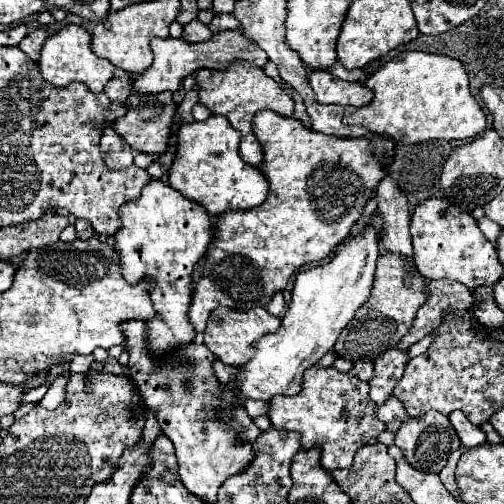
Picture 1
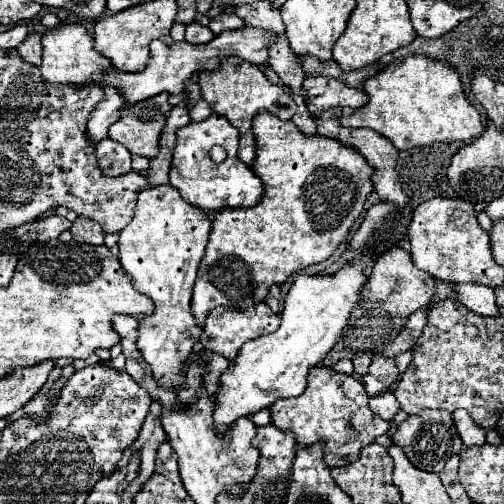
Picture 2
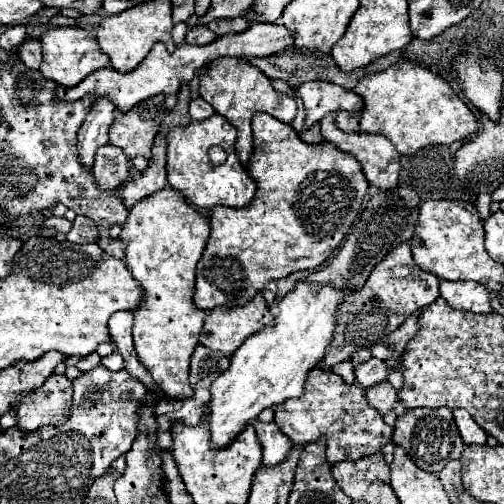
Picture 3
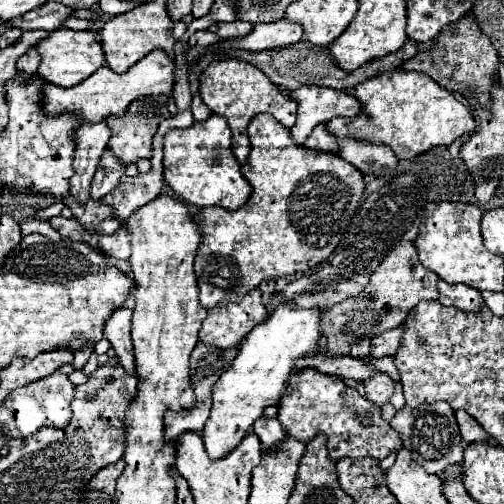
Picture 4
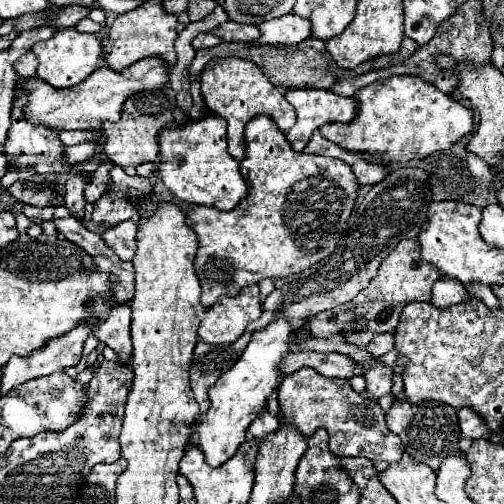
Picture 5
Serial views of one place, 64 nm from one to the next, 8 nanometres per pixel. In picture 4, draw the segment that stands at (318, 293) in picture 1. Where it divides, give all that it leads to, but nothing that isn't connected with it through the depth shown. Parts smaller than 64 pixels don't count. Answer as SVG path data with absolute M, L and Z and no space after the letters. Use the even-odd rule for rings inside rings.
M286 302L282 306L276 308L276 312L262 324L258 324L242 342L238 356L234 358L232 366L218 378L218 382L212 388L212 410L210 410L210 418L204 424L202 430L202 442L206 448L206 454L210 460L220 460L224 456L228 456L228 452L232 452L232 448L236 448L240 444L240 440L248 434L248 426L254 424L254 420L258 420L264 412L266 406L274 406L278 404L280 396L288 390L286 382L290 380L290 376L294 376L294 362L306 354L318 352L318 338L320 338L320 310L294 310L292 302Z

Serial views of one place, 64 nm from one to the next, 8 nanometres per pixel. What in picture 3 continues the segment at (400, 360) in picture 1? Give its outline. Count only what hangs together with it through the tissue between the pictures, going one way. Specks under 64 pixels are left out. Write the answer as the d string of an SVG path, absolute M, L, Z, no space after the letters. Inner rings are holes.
M370 358L368 362L354 368L354 376L356 376L358 384L362 384L364 388L370 388L372 384L388 378L388 368L386 368L386 364L382 360Z

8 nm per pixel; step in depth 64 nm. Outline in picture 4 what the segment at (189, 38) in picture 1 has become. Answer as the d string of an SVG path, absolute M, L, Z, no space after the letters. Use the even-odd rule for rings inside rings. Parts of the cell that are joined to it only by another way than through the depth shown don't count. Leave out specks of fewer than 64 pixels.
M204 30L204 32L196 32L192 38L190 38L190 46L192 48L208 48L208 46L214 46L214 44L218 44L220 42L220 36L216 36L214 32L208 32L208 30Z

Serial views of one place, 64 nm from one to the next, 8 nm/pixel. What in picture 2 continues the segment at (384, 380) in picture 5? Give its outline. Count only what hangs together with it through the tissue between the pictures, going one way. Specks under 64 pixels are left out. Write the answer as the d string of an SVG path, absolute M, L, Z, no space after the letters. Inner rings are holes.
M392 390L382 392L382 394L374 396L374 398L370 398L370 400L368 400L368 406L372 408L372 412L376 412L376 414L378 414L380 418L384 418L384 420L392 420L394 414L400 410L400 406L398 406Z

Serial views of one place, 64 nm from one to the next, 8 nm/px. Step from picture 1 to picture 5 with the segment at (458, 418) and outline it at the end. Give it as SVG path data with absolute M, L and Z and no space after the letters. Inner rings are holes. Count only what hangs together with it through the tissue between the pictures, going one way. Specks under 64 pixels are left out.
M460 408L458 410L458 418L460 418L460 430L462 430L462 436L466 438L490 438L492 436L492 430L486 426L484 418L474 412L472 408Z

